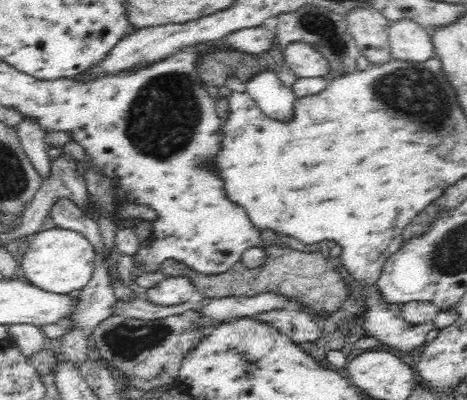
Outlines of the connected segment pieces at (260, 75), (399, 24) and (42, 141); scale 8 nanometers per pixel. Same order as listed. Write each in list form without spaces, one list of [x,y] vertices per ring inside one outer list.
[[[270,67],[257,70],[244,81],[245,91],[262,107],[268,116],[290,116],[297,94],[278,76],[278,70]]]
[[[414,17],[389,20],[389,45],[394,58],[424,62],[435,56],[435,48],[426,25]]]
[[[23,116],[18,128],[20,128],[20,138],[24,141],[26,153],[32,157],[32,163],[36,166],[36,170],[40,172],[40,176],[46,178],[50,166],[50,156],[48,156],[48,150],[46,150],[48,145],[46,128],[43,128],[35,118],[30,118],[30,116]]]

